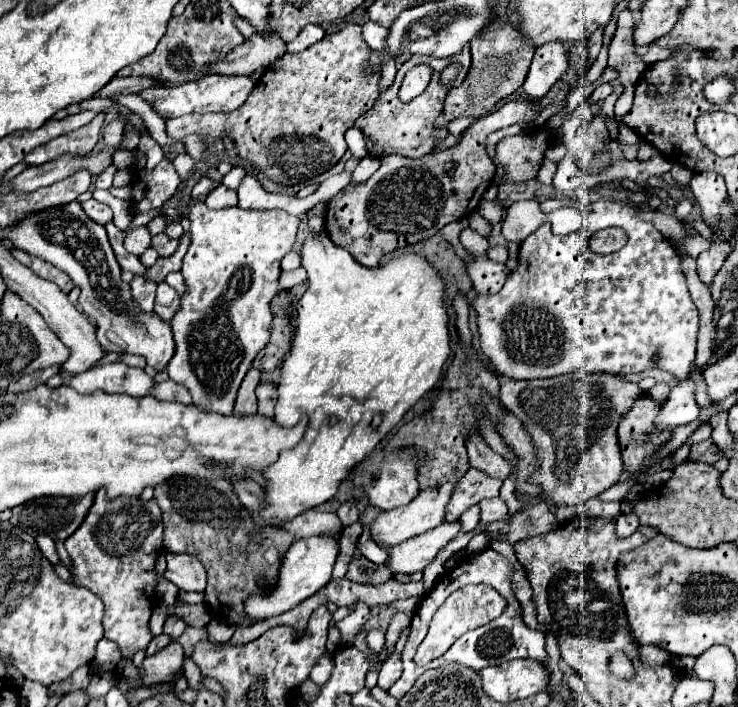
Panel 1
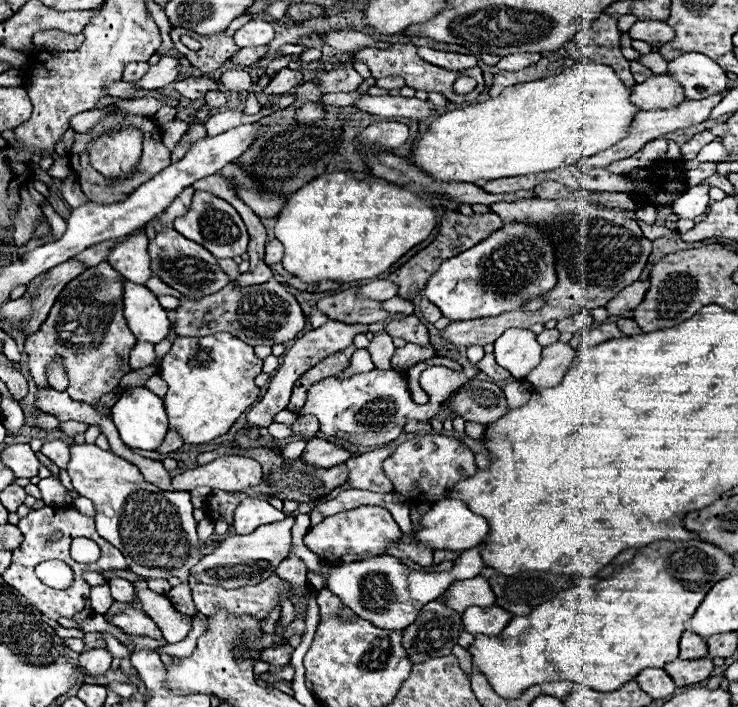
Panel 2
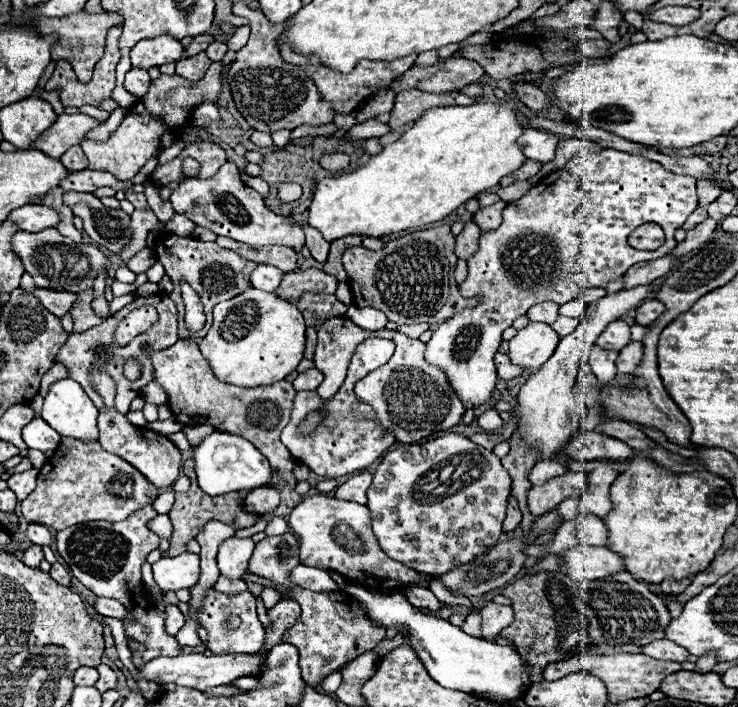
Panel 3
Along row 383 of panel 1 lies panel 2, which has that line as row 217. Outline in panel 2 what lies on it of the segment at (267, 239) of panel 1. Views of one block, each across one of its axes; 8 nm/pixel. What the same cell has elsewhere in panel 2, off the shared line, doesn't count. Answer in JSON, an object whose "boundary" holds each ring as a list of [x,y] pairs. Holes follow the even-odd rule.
{"boundary":[[[194,192],[190,210],[184,216],[174,220],[174,228],[188,240],[202,244],[216,258],[242,256],[248,248],[248,232],[246,232],[246,226],[244,226],[240,214],[234,210],[232,204],[228,204],[226,200],[222,200],[210,192]]]}

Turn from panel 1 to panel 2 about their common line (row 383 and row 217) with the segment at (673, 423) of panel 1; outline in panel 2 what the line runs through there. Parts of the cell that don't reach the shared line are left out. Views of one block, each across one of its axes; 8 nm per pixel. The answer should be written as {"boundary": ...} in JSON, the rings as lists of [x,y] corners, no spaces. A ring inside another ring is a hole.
{"boundary":[[[694,186],[686,190],[674,204],[672,210],[678,218],[696,218],[708,208],[708,186]]]}

